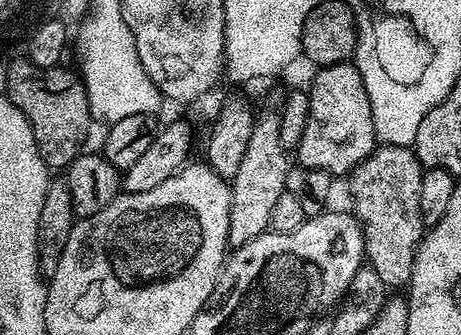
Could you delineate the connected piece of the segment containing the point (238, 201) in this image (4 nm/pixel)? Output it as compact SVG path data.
M270 92L266 96L266 101L262 104L262 109L257 109L252 126L252 135L248 138L248 150L244 153L244 158L240 162L240 170L236 170L234 179L229 181L230 186L230 221L228 222L228 241L231 245L237 246L256 238L261 232L270 228L272 210L276 201L280 199L282 192L286 190L286 173L288 163L286 156L288 150L280 142L280 114L282 112L283 93Z

